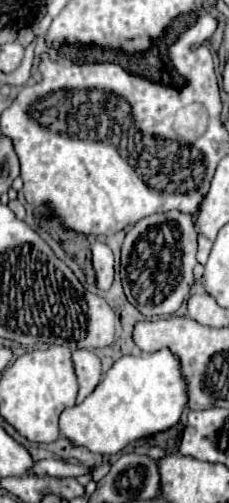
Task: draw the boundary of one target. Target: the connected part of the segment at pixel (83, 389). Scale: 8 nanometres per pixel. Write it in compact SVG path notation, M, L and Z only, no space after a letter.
M77 350L77 352L73 352L73 362L75 362L77 380L79 380L77 402L81 402L101 382L101 360L91 350Z

